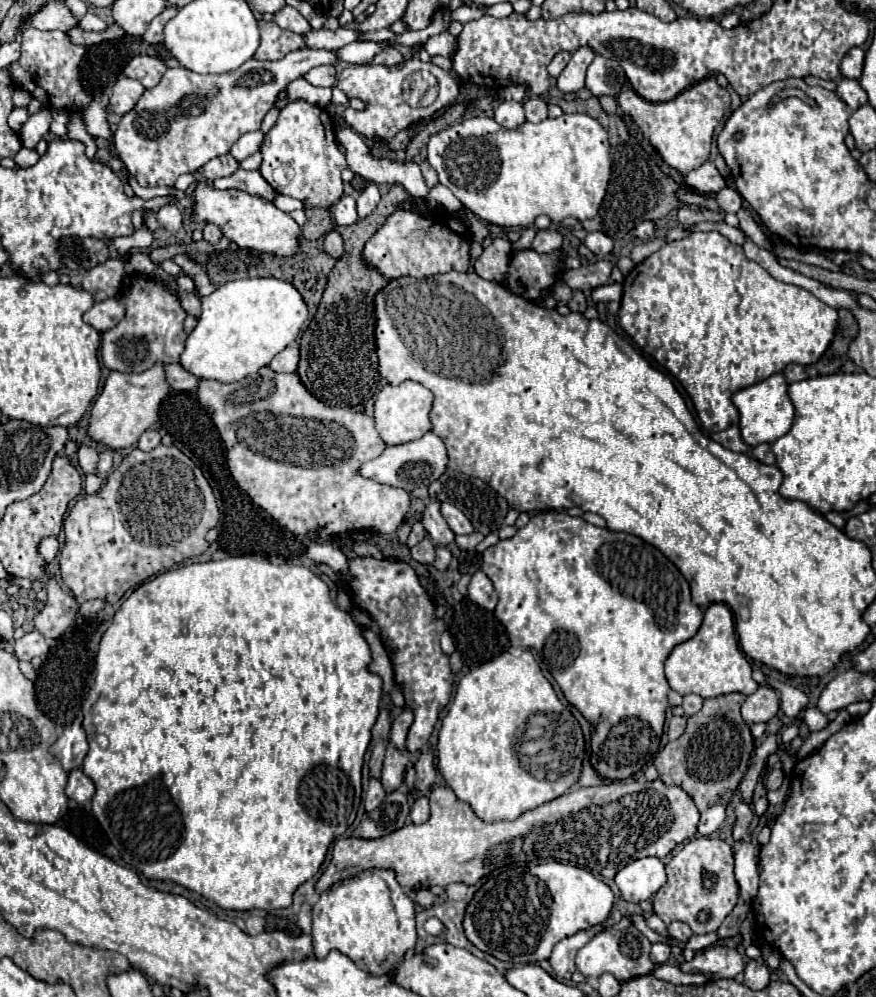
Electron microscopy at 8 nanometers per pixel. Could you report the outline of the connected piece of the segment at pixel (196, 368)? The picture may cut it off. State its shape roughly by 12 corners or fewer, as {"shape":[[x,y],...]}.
{"shape":[[274,277],[198,297],[180,355],[236,383],[300,335],[302,295]]}

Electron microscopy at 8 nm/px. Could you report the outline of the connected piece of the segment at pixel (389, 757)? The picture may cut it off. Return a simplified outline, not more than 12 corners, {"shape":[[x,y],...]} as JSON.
{"shape":[[388,745],[382,787],[392,793],[402,785],[410,759]]}

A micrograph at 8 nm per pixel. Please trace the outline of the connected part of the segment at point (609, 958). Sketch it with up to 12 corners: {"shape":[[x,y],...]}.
{"shape":[[636,927],[604,931],[578,951],[584,977],[630,981],[654,971]]}

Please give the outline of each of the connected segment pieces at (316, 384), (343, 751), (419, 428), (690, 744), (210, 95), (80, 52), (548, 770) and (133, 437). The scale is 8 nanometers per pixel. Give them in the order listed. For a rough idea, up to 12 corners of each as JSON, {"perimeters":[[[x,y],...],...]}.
{"perimeters":[[[408,193],[334,227],[344,253],[300,337],[298,375],[330,407],[378,393],[372,299],[364,243]],[[304,566],[140,585],[82,705],[124,863],[290,907],[382,679]],[[414,381],[384,385],[374,403],[386,445],[432,429],[432,393]],[[746,695],[706,699],[654,757],[700,813],[728,805],[750,765]],[[336,51],[168,69],[116,131],[140,187],[172,187],[256,131]],[[22,31],[14,85],[44,107],[80,111],[84,47],[64,31]],[[528,650],[468,671],[438,771],[492,823],[560,797],[584,737]],[[164,365],[112,371],[88,437],[130,449],[158,421],[168,395]]]}

